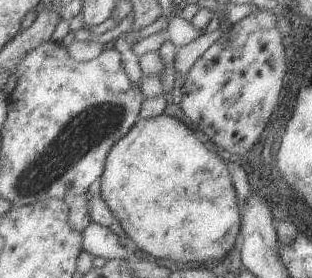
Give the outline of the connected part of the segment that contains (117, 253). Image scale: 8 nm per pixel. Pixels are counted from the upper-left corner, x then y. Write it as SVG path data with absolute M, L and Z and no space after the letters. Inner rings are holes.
M94 222L83 232L83 250L106 261L131 260L132 250L108 227Z

